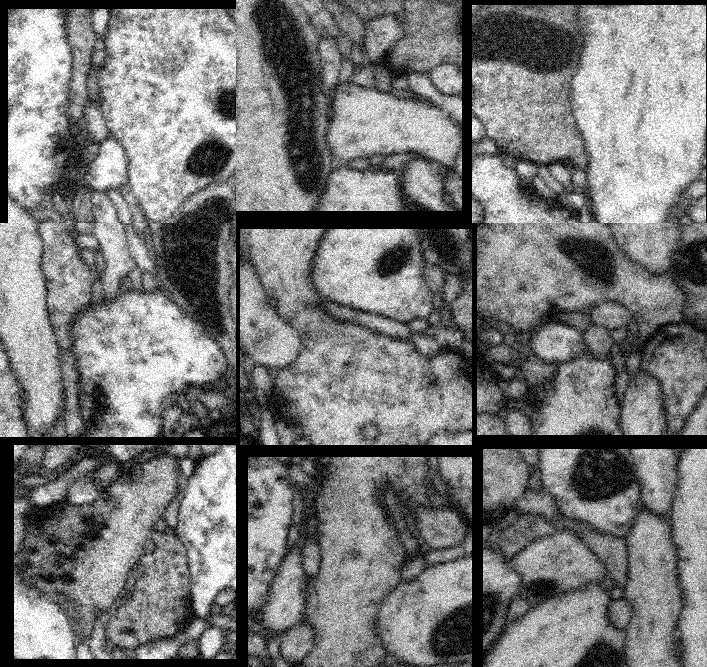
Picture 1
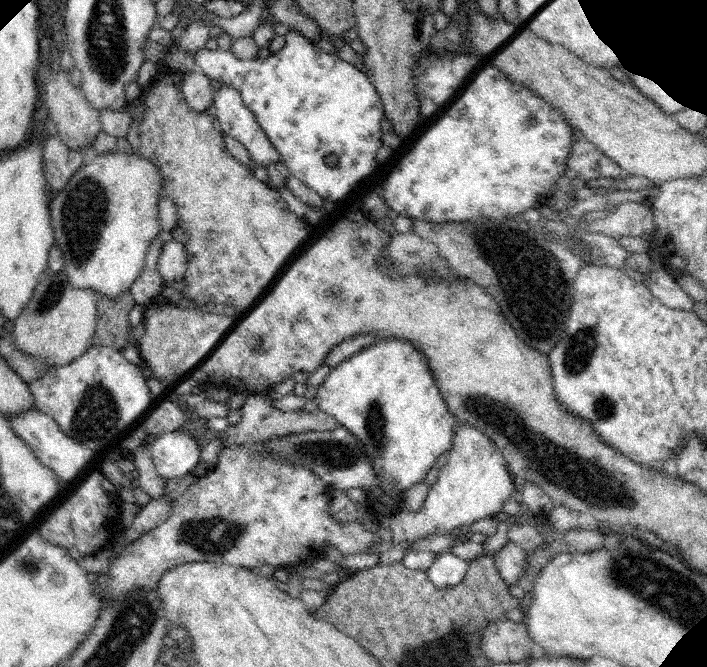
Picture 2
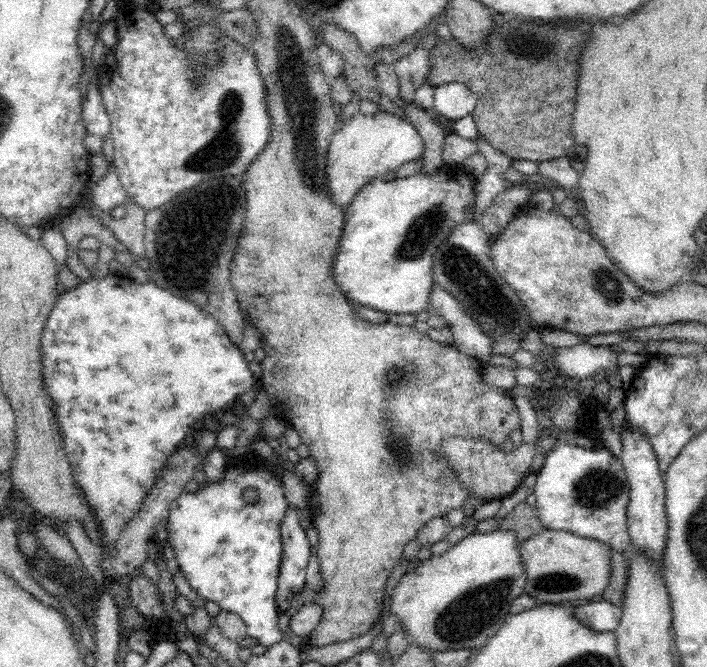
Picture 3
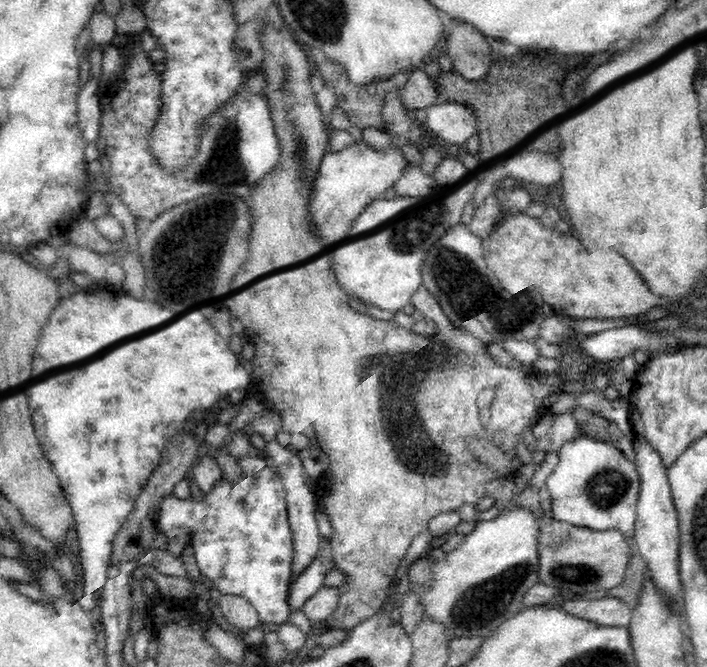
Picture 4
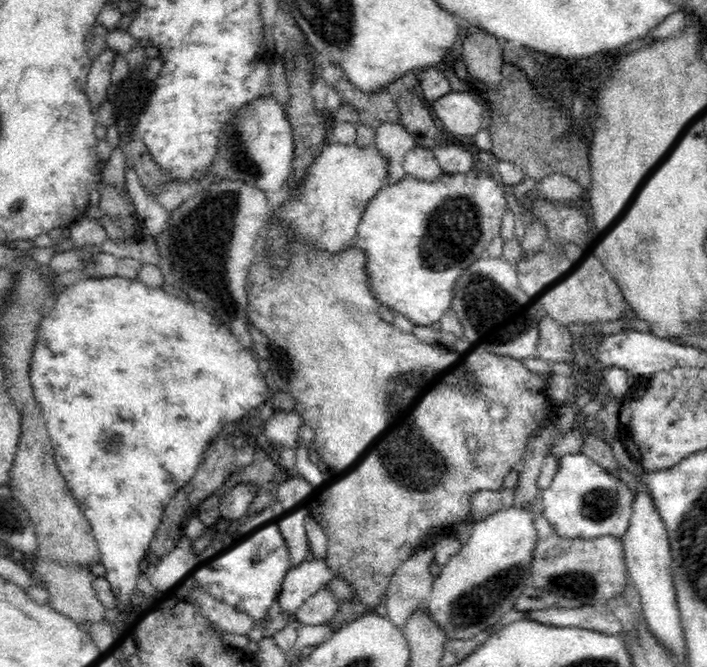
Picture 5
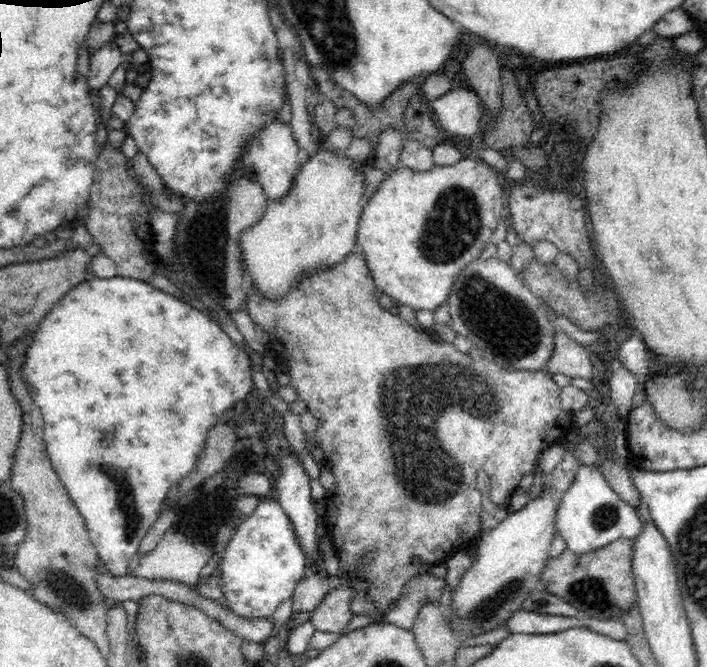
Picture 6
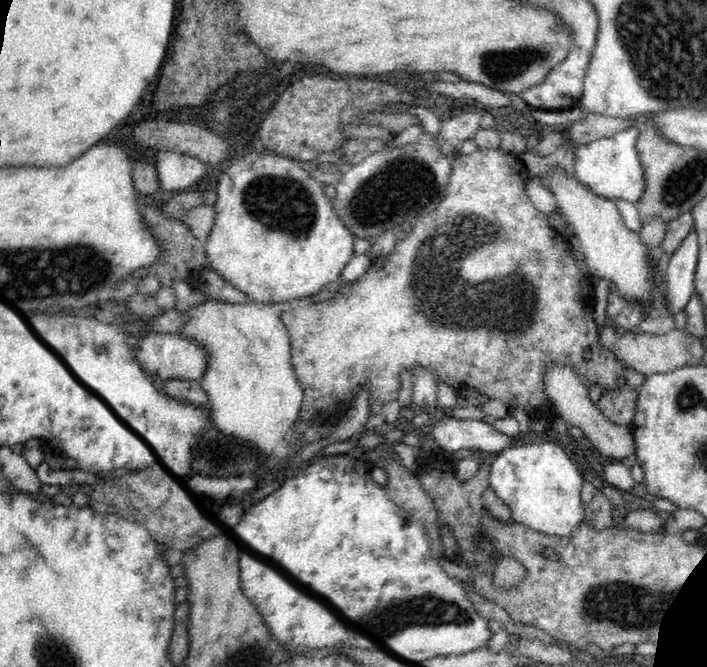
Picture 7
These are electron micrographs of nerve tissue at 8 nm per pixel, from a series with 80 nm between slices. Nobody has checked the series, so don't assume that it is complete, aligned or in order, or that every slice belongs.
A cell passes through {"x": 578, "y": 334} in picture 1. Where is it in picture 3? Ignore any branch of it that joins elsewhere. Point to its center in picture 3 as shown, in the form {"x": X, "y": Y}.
{"x": 582, "y": 361}

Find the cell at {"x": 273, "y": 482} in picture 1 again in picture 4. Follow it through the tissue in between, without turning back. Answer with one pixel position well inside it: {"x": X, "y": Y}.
{"x": 241, "y": 537}

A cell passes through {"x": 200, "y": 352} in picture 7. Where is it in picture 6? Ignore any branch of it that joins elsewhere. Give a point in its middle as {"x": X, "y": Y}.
{"x": 275, "y": 161}

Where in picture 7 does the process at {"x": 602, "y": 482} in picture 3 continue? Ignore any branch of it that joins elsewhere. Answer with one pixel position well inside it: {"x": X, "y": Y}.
{"x": 612, "y": 168}

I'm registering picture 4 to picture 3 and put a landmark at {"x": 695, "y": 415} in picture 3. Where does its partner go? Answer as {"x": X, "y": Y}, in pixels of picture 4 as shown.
{"x": 701, "y": 402}

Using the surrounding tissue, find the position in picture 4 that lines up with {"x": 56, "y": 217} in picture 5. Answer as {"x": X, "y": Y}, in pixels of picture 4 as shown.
{"x": 48, "y": 229}

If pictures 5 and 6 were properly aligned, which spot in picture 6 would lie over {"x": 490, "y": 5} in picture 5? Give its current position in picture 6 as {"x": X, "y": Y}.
{"x": 486, "y": 0}

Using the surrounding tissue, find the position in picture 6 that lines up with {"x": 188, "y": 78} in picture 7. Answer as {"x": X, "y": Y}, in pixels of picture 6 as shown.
{"x": 547, "y": 97}

